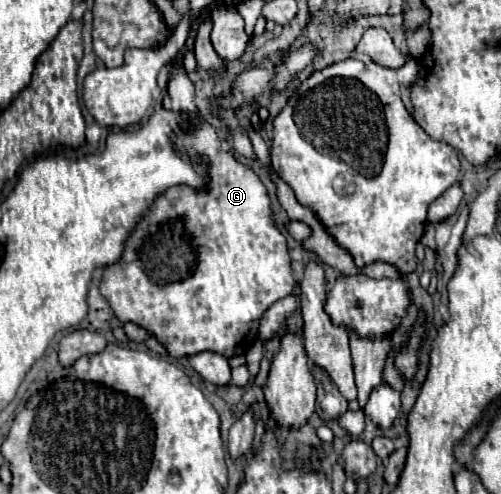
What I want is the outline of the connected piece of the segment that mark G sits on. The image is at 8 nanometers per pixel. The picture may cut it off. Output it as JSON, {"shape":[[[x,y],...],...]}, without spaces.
{"shape":[[[176,67],[176,71],[170,75],[162,106],[167,110],[182,111],[196,117],[188,127],[174,131],[172,141],[180,153],[184,153],[192,161],[202,161],[208,165],[210,181],[202,189],[194,189],[188,185],[174,185],[166,189],[162,195],[154,199],[154,203],[148,207],[148,213],[144,213],[142,221],[160,223],[164,215],[188,215],[188,223],[192,223],[192,227],[196,227],[196,231],[204,235],[204,259],[200,259],[198,255],[196,271],[188,279],[176,283],[176,287],[164,287],[164,291],[160,291],[160,287],[152,287],[152,283],[144,279],[144,271],[140,271],[140,263],[136,263],[136,255],[132,255],[132,249],[126,247],[116,263],[104,267],[100,293],[110,303],[110,309],[122,323],[134,321],[144,329],[148,329],[168,349],[170,357],[178,359],[202,351],[212,351],[222,357],[244,355],[258,339],[258,321],[262,313],[276,299],[290,295],[296,285],[292,277],[292,261],[288,253],[286,235],[276,227],[272,215],[272,201],[260,177],[248,165],[238,163],[230,151],[222,149],[216,129],[204,119],[204,115],[200,115],[200,109],[196,105],[194,85],[182,67]]]}

